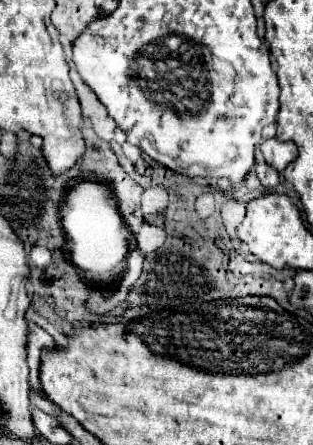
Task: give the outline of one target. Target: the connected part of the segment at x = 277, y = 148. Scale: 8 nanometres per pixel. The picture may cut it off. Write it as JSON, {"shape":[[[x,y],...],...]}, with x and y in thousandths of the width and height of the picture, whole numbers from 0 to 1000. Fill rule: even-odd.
{"shape":[[[850,312],[831,326],[831,339],[843,348],[843,362],[888,384],[907,384],[927,362],[946,357],[946,326],[933,317],[888,317],[888,312]]]}

